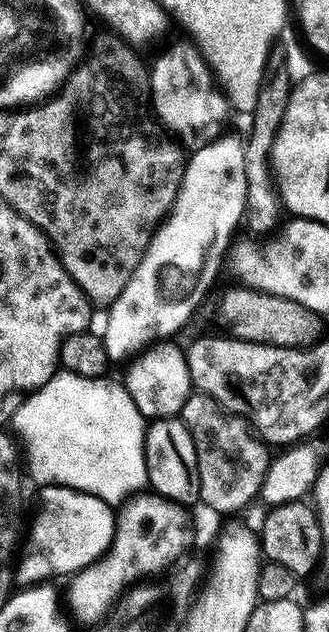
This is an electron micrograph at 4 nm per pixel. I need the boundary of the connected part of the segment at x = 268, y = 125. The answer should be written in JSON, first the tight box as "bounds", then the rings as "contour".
{"bounds":[244,41,294,227],"contour":[[[280,41],[273,42],[264,65],[264,81],[260,84],[258,101],[256,107],[250,113],[252,132],[246,135],[244,164],[248,178],[248,207],[251,210],[256,210],[256,223],[260,227],[266,226],[275,217],[276,210],[279,212],[282,207],[277,192],[270,186],[270,167],[266,162],[266,156],[271,152],[276,130],[280,128],[280,122],[286,113],[288,94],[294,86],[293,80],[290,81],[284,76],[284,62],[287,59],[287,49],[280,44]]]}

